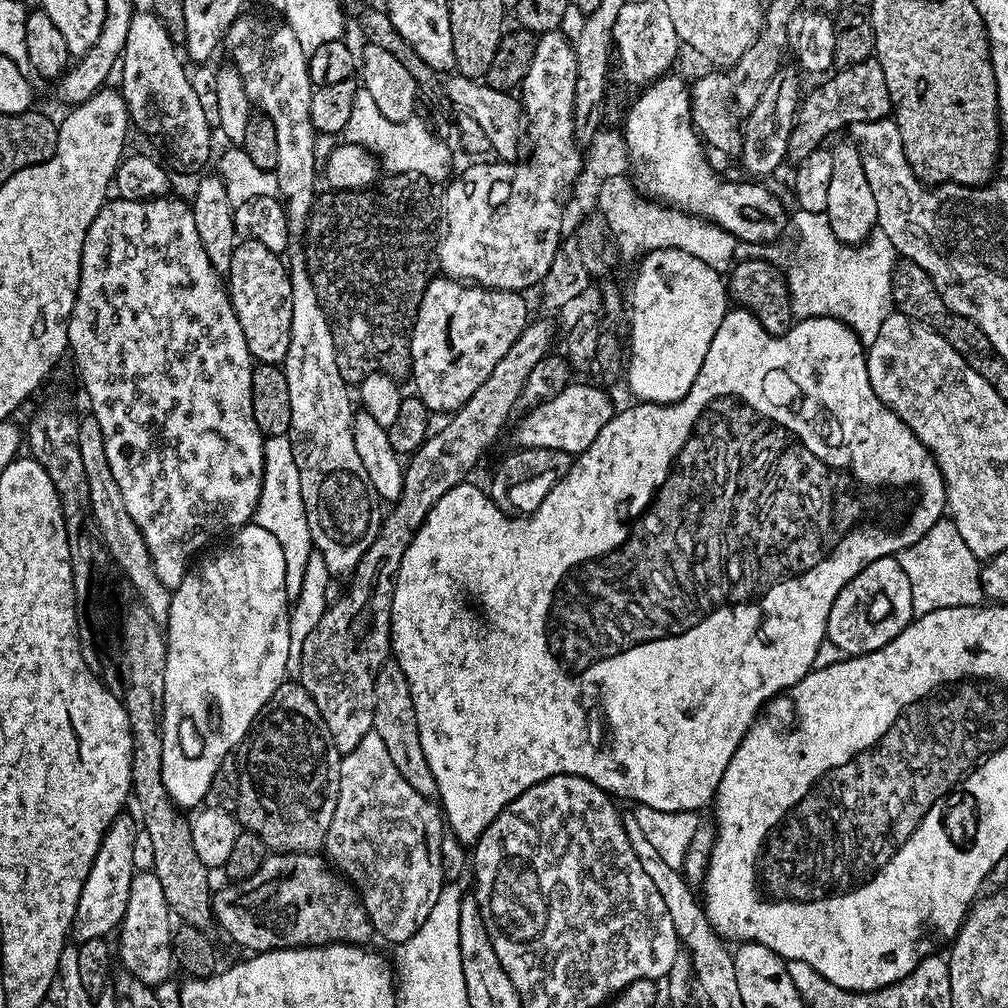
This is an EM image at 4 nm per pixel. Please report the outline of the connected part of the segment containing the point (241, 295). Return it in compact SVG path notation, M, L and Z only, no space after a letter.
M241 239L230 258L226 287L253 361L283 365L290 350L292 283L288 273L285 261L257 240Z

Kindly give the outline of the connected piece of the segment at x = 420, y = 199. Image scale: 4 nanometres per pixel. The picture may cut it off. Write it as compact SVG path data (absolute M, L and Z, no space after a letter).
M396 174L385 188L373 187L371 190L332 190L324 196L317 195L316 203L312 206L312 214L308 217L306 237L308 241L302 245L302 251L308 261L308 273L312 275L314 290L328 316L328 325L334 338L338 370L342 374L345 384L359 385L368 375L384 373L388 376L401 378L407 377L412 370L412 328L416 324L418 306L422 302L422 294L426 294L426 286L438 272L438 221L442 216L442 208L438 203L438 196L432 193L434 184L430 180L417 178L407 174Z

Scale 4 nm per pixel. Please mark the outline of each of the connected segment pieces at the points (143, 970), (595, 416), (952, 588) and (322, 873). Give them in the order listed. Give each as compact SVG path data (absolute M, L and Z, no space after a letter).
M153 871L150 872L137 872L135 876L132 877L132 881L130 882L130 902L126 902L126 914L124 915L124 920L120 923L120 927L118 929L118 937L120 936L120 952L118 948L118 960L124 963L123 971L127 973L129 976L133 976L134 978L138 978L138 982L142 982L143 984L147 984L149 986L157 986L156 984L160 984L164 979L167 978L168 975L171 974L172 968L174 972L174 957L172 955L172 934L174 931L174 916L172 912L169 911L168 904L166 902L166 897L162 894L162 885L158 878L156 877Z
M592 382L568 384L562 394L541 400L535 408L523 413L524 417L516 424L515 443L522 448L549 448L573 454L585 452L614 414L612 400L604 392L607 391L603 387Z
M950 518L934 522L934 526L914 542L914 546L904 548L896 557L906 571L906 578L910 578L913 617L943 608L974 608L985 599L984 587L980 584L981 561L976 559L970 546L966 546L962 534L958 534L958 526Z
M272 852L258 870L251 872L244 880L229 883L227 886L229 888L213 895L212 914L215 923L224 927L225 934L234 943L249 948L249 953L272 952L276 948L317 948L319 944L364 946L369 943L368 939L373 939L368 911L356 889L347 879L333 871L323 855L311 852Z

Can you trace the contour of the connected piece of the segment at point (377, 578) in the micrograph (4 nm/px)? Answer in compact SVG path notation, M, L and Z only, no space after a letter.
M543 316L538 320L529 321L518 342L514 342L510 350L501 358L490 377L474 394L453 413L449 425L439 434L429 436L417 452L411 453L409 462L404 469L404 485L400 499L391 505L392 513L383 517L380 533L370 542L370 550L362 554L358 566L350 574L347 581L348 593L340 596L329 603L328 608L322 615L322 620L315 626L313 633L306 638L302 649L301 672L298 683L314 698L330 734L334 738L334 746L339 752L346 753L354 750L358 742L367 732L376 727L374 714L376 713L376 679L378 670L390 658L392 650L392 603L396 593L396 581L400 575L400 567L404 561L406 550L410 546L413 536L424 527L426 521L431 517L432 507L454 486L465 483L472 472L472 467L480 460L480 455L495 442L503 430L513 408L519 405L522 390L525 388L526 379L531 370L546 355L551 353L551 348L556 336L556 328L549 317Z

